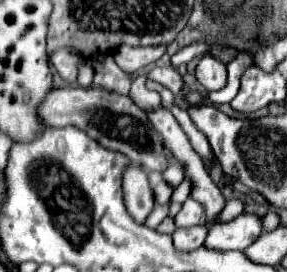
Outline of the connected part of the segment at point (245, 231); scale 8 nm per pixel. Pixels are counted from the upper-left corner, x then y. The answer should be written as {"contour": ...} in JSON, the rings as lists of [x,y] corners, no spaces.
{"contour":[[[239,214],[231,222],[225,224],[213,224],[207,232],[207,238],[203,242],[205,248],[211,250],[245,250],[251,242],[255,242],[261,234],[261,222],[255,214]]]}

